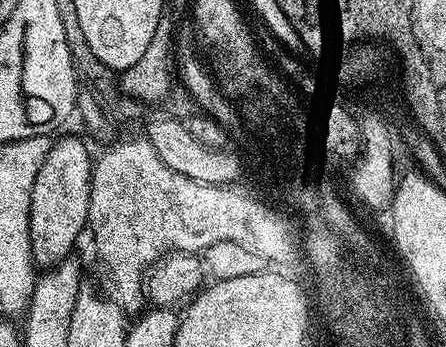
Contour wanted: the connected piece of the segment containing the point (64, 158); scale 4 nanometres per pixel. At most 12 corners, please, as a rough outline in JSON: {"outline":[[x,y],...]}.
{"outline":[[48,146],[30,191],[41,270],[73,252],[90,211],[93,154]]}

